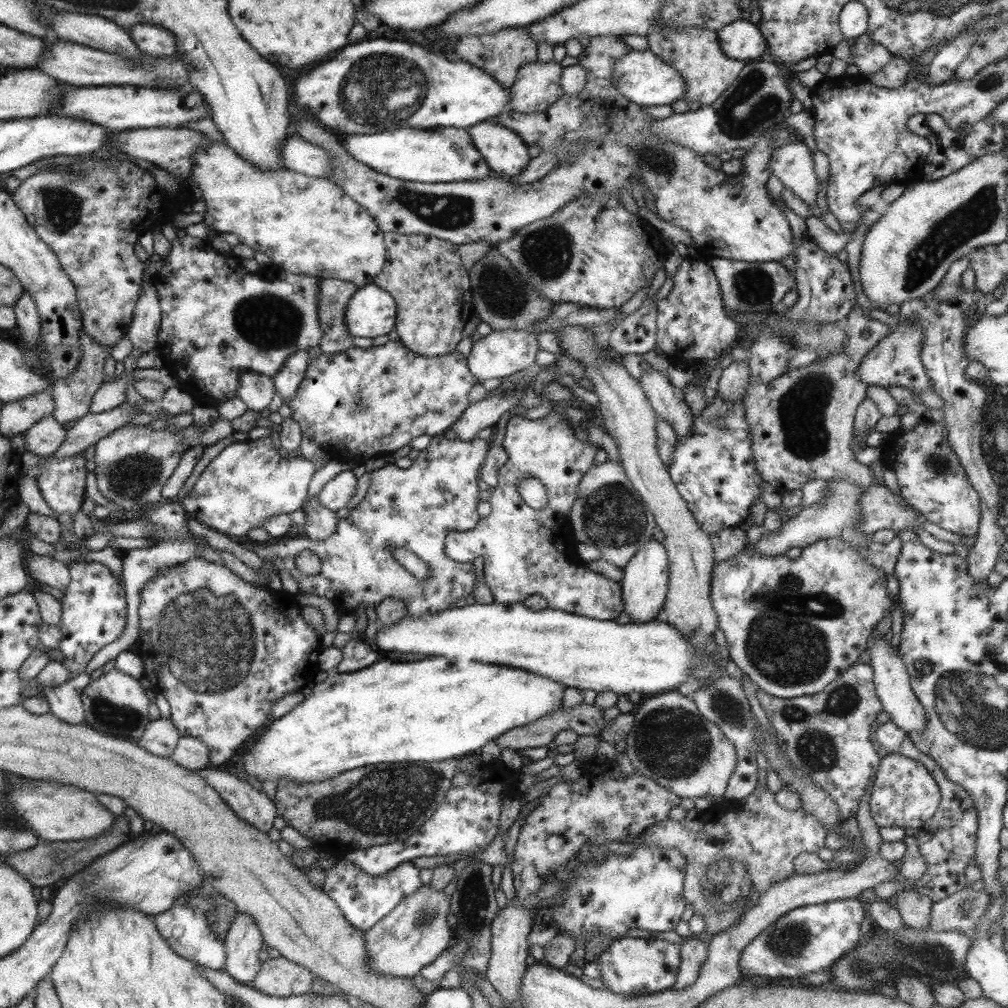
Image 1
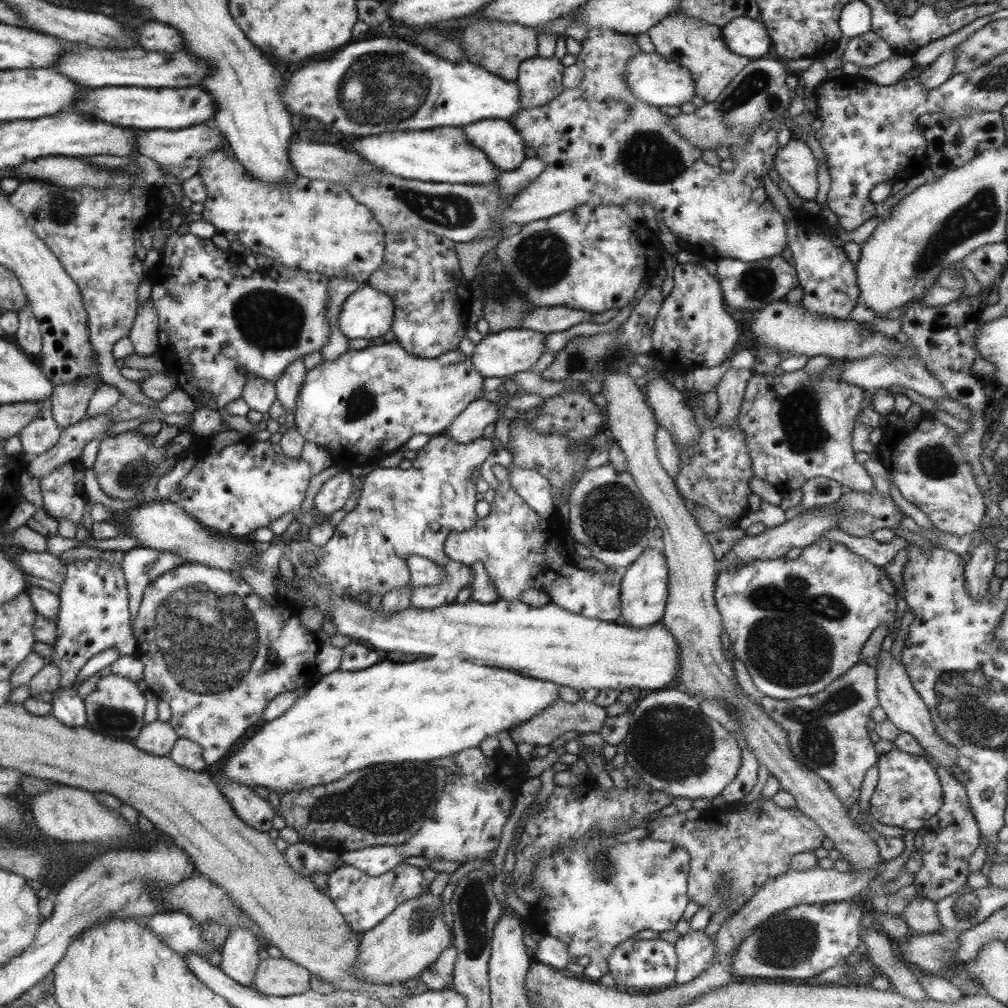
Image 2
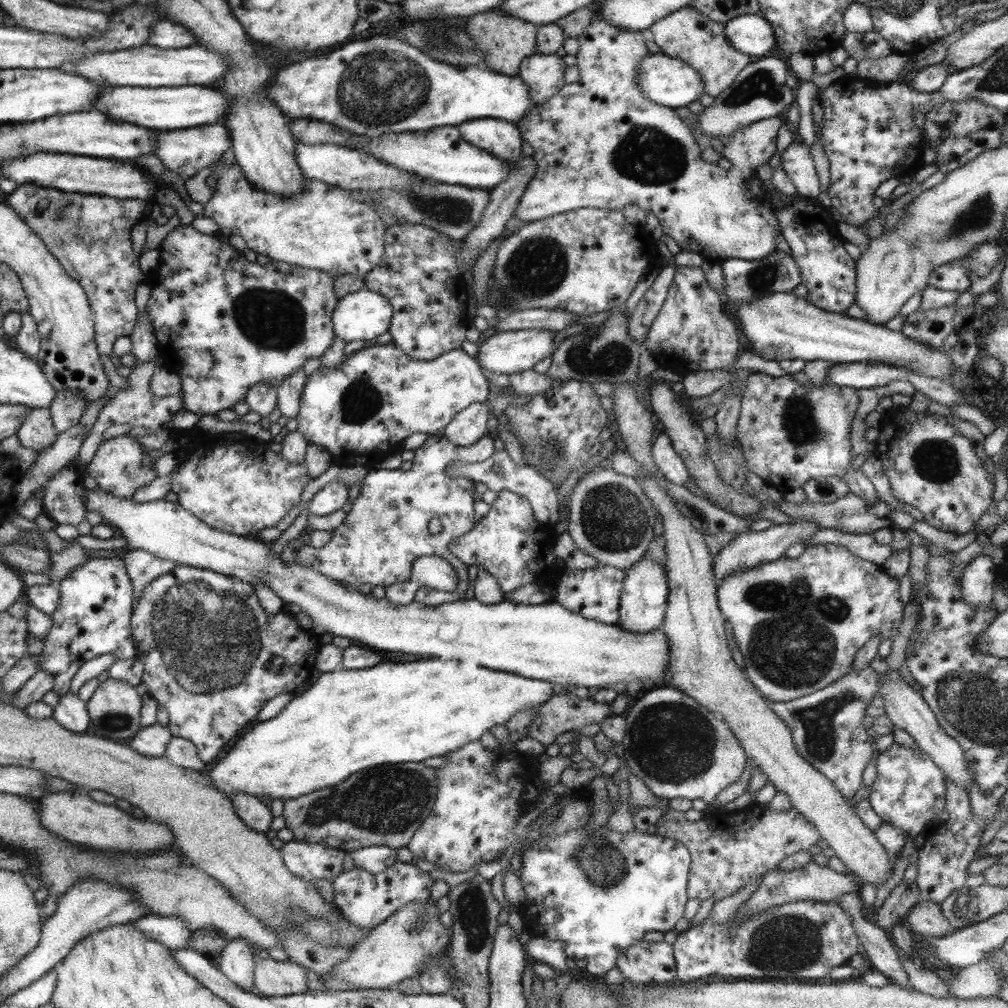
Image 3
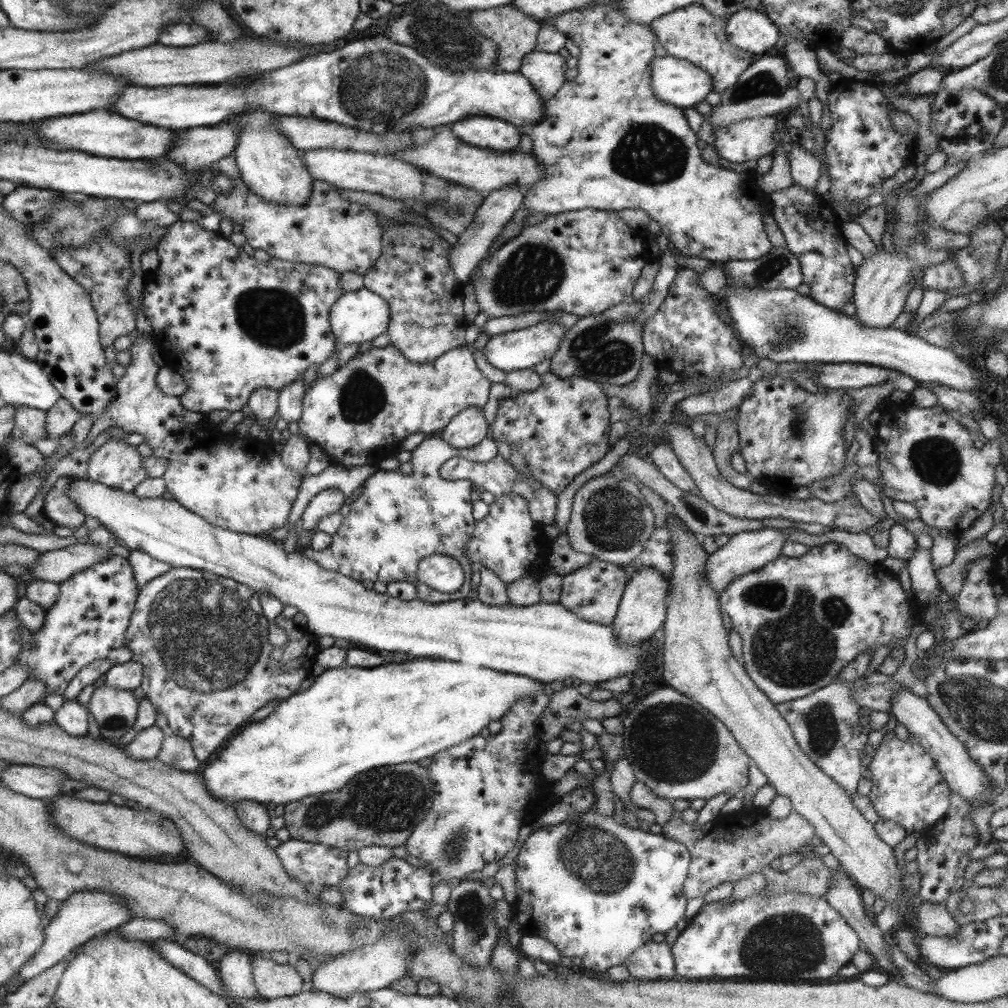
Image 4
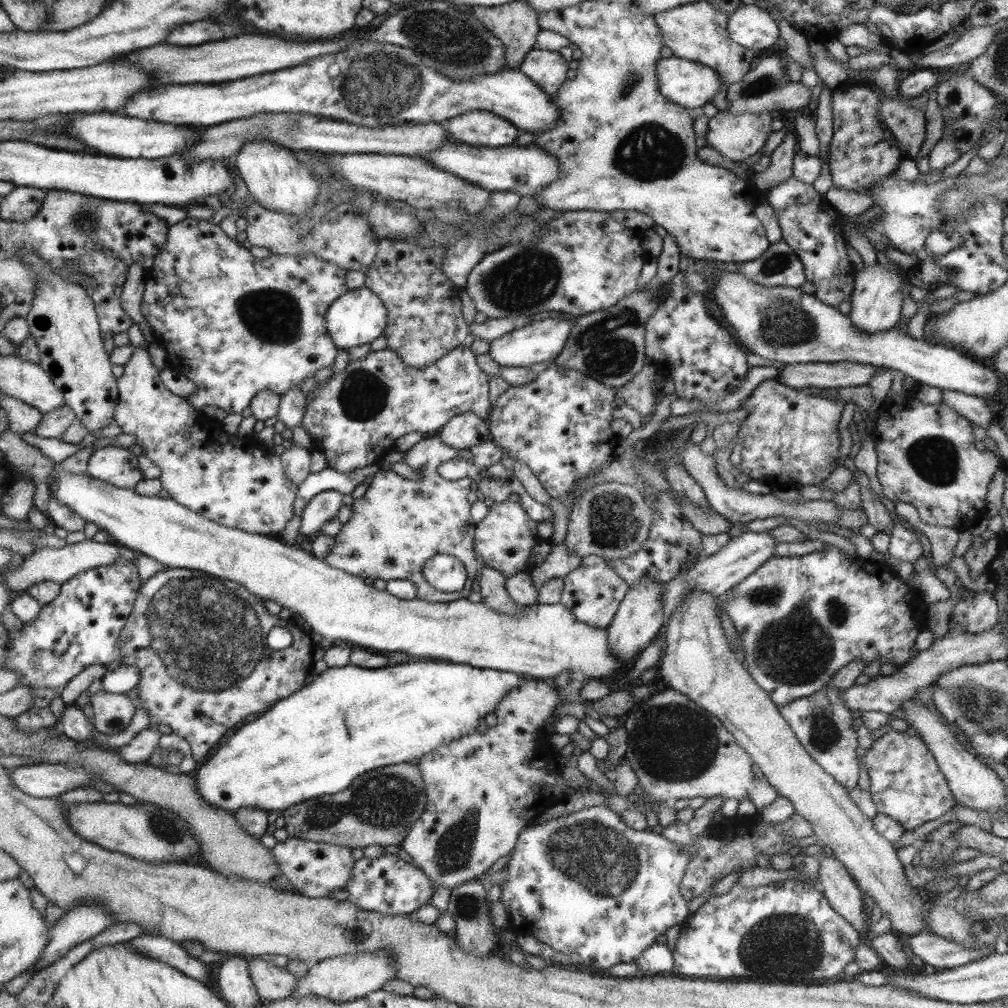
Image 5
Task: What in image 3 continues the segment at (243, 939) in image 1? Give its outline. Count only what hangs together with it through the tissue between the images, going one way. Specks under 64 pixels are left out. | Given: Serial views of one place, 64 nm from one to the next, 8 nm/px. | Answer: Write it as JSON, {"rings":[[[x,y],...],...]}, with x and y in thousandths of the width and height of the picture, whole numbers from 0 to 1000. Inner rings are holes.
{"rings":[[[241,933],[225,935],[219,948],[215,950],[215,960],[225,968],[233,980],[249,984],[251,978],[251,946]]]}

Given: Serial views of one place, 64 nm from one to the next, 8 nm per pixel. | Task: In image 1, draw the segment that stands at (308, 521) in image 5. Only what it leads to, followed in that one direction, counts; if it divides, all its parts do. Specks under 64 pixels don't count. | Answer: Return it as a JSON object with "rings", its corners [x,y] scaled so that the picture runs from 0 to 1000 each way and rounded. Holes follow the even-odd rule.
{"rings":[[[336,468],[314,490],[316,500],[330,506],[330,508],[342,504],[344,498],[352,492],[352,478],[354,476],[352,476],[352,472],[348,468]]]}

